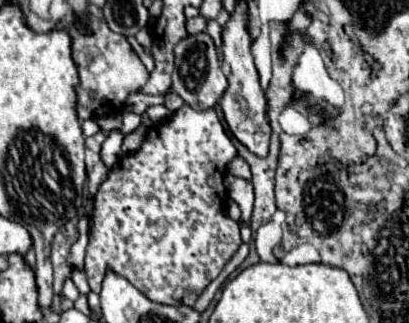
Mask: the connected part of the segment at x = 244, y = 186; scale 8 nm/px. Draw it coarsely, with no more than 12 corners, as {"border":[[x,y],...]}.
{"border":[[227,174],[227,196],[241,208],[239,224],[253,210],[251,182]]}

